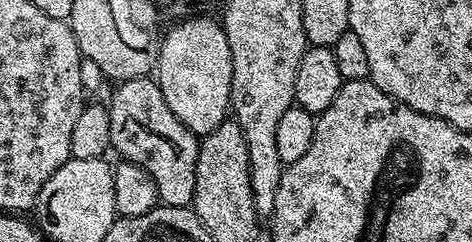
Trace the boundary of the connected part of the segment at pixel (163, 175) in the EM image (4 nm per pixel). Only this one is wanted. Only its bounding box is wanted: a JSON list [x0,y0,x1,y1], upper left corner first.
[108,77,199,206]

